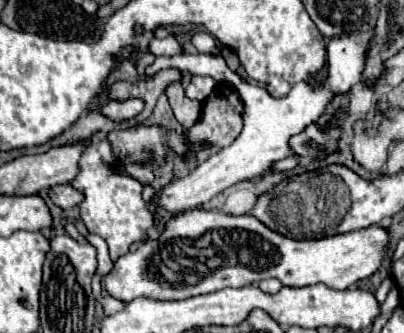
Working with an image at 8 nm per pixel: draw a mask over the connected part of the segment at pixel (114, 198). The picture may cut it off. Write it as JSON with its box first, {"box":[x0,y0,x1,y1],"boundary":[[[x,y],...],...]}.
{"box":[72,134,152,260],"boundary":[[[94,134],[90,140],[90,148],[80,158],[80,172],[72,180],[72,186],[84,194],[84,202],[80,204],[80,218],[86,224],[88,232],[98,234],[106,240],[110,248],[110,258],[116,260],[118,256],[126,254],[134,242],[146,240],[146,230],[152,226],[152,212],[146,208],[142,200],[142,184],[112,174],[112,150],[106,140],[106,134]]]}

